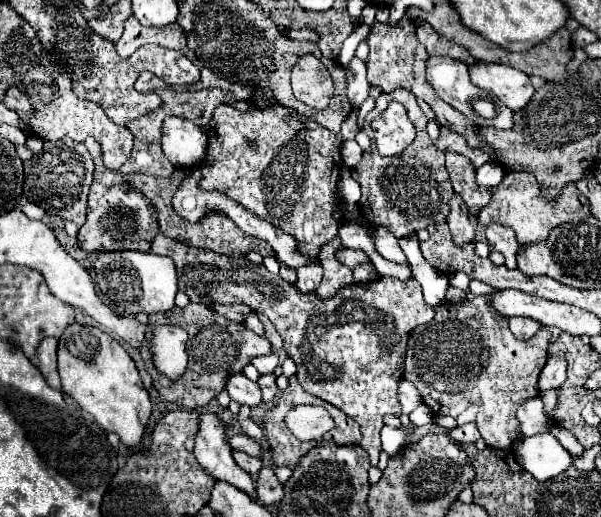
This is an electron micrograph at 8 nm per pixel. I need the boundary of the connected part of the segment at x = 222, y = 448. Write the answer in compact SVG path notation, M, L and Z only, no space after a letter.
M199 415L199 433L195 437L195 457L203 471L213 473L215 481L225 481L251 499L257 497L253 479L233 461L233 449L225 439L225 425L217 415Z

